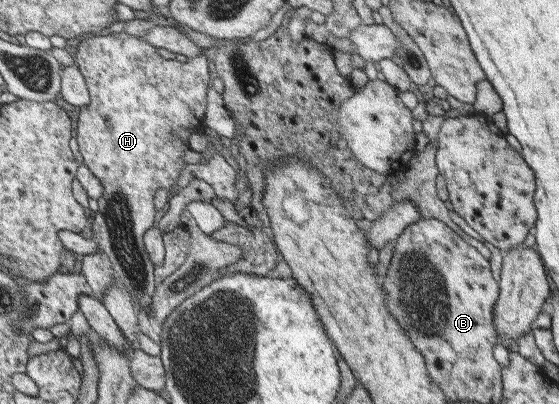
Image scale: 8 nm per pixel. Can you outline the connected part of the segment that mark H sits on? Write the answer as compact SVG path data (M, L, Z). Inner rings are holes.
M127 32L110 33L106 36L91 36L88 39L78 41L76 51L76 64L85 75L88 89L90 90L91 103L82 106L78 118L78 126L76 128L76 139L80 148L80 154L84 158L84 164L101 180L104 187L104 195L98 199L98 210L93 214L92 228L93 238L98 241L100 248L107 252L107 256L113 262L114 274L117 281L133 296L133 302L138 308L143 308L148 315L151 313L151 306L154 304L154 296L159 286L159 281L155 278L155 268L157 267L151 260L144 243L145 233L154 226L160 217L160 212L155 207L155 195L161 188L168 190L173 184L178 183L181 170L186 166L185 160L181 160L183 152L189 148L189 136L199 128L199 124L203 125L205 117L207 117L207 88L211 84L211 72L209 72L209 60L207 56L199 55L190 57L185 62L179 62L175 59L163 58L157 54L157 47L151 42L147 42L146 37L137 37L127 34Z

